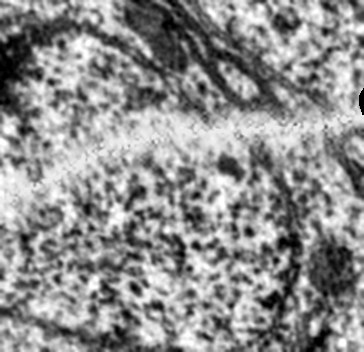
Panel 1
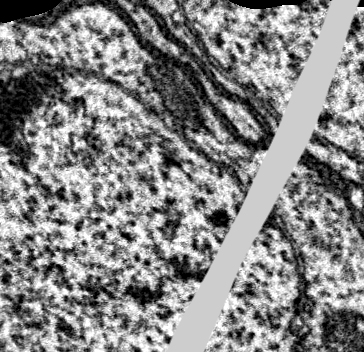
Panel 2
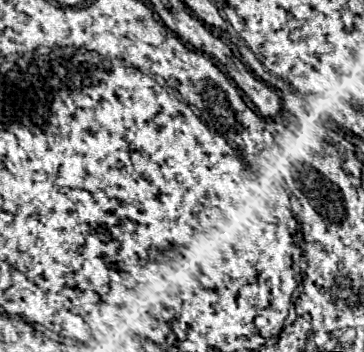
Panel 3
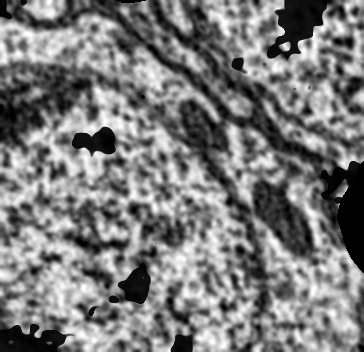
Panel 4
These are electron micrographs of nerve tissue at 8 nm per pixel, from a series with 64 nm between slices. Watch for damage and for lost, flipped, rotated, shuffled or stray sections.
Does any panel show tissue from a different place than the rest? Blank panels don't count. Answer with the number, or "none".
none

